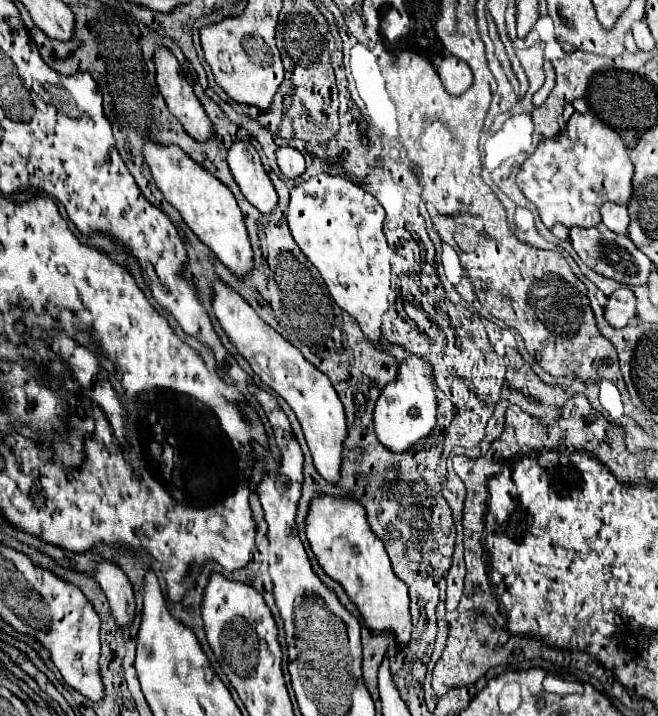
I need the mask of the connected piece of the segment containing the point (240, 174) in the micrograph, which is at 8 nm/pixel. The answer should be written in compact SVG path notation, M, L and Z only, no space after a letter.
M236 141L228 151L228 165L244 197L264 215L278 207L278 195L268 173L262 167L260 155L246 141Z

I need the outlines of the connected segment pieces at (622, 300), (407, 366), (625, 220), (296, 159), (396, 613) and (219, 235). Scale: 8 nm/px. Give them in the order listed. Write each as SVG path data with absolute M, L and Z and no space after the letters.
M628 287L616 289L610 297L608 303L604 305L604 319L608 321L610 327L622 329L628 319L636 315L636 297Z
M388 345L386 347L394 357L400 361L398 377L384 387L382 395L378 397L376 409L374 409L374 429L378 439L394 453L406 451L410 445L424 439L434 427L436 427L436 395L434 395L434 379L432 379L432 367L428 361L406 353L400 347Z
M604 203L602 209L602 223L608 225L614 233L618 235L628 235L628 225L630 225L630 217L628 217L628 209L624 205L616 205L616 203Z
M278 147L276 157L278 157L278 167L282 175L288 179L296 179L306 171L304 155L292 147Z
M316 497L306 517L306 537L324 573L338 581L358 607L364 625L376 635L392 633L398 641L398 649L404 649L412 639L408 587L394 575L382 541L366 521L364 507L356 499Z
M146 143L144 159L152 171L158 189L180 211L184 223L192 229L192 233L214 251L214 255L232 271L234 277L242 281L246 273L250 273L254 267L254 255L242 211L232 191L224 183L220 183L210 171L196 165L176 145L162 147L156 143Z

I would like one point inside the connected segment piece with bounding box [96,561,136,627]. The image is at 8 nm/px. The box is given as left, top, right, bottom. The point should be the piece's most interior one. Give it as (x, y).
(118, 591)

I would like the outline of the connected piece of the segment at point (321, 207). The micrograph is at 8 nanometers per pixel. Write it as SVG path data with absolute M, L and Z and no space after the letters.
M322 173L308 179L306 183L296 185L290 191L290 207L286 215L296 245L322 275L328 293L332 295L336 305L358 321L362 333L372 343L378 343L380 339L380 325L384 311L388 309L388 293L390 293L390 249L382 231L384 217L386 213L382 205L362 187L354 185L352 181L346 181L344 177L330 177Z

